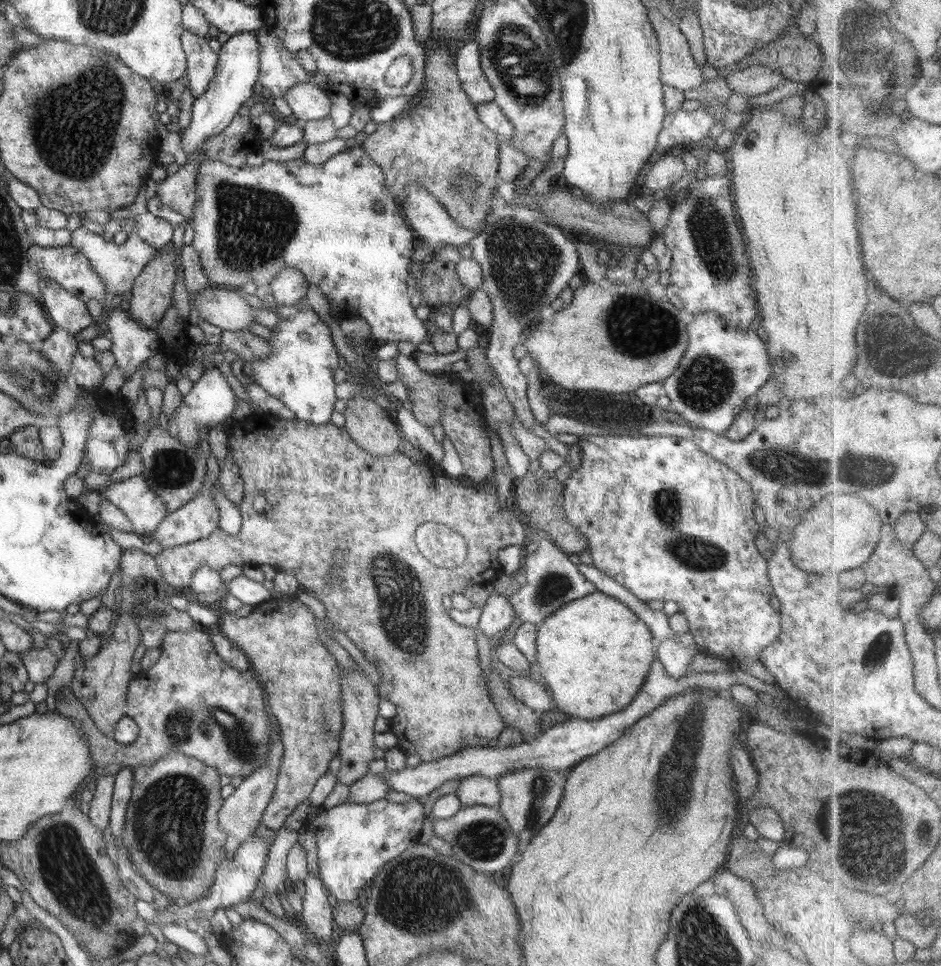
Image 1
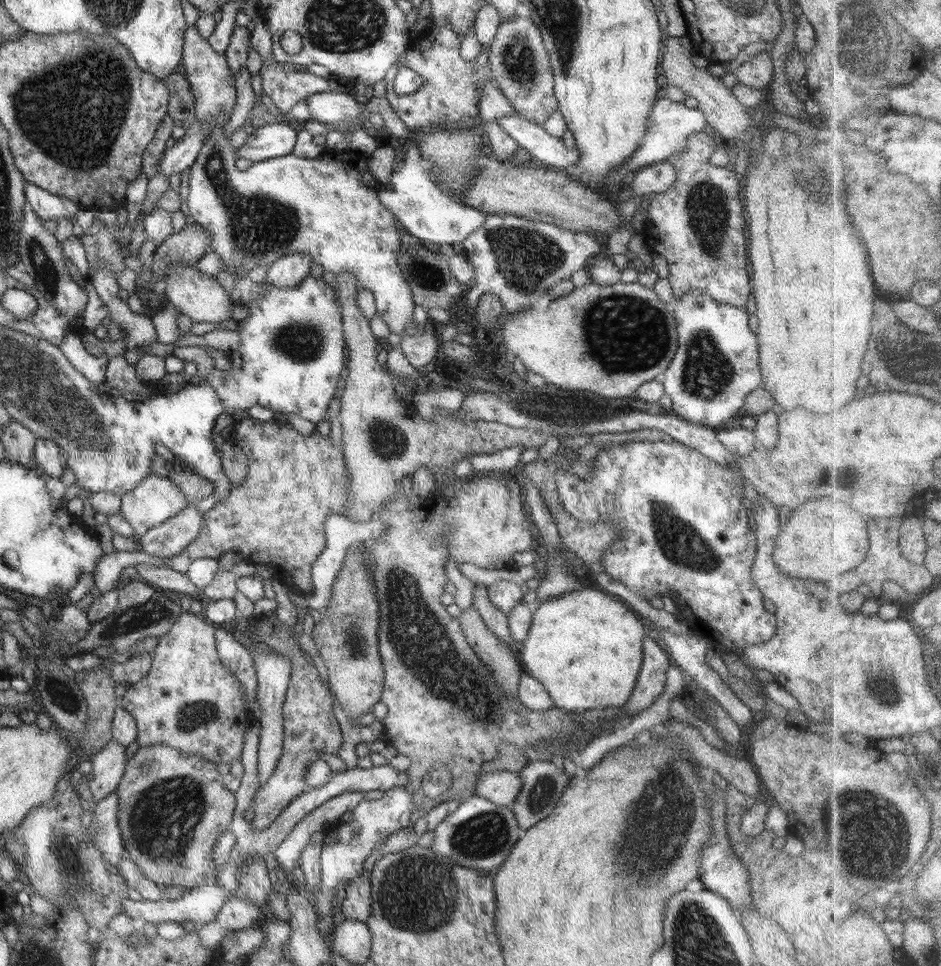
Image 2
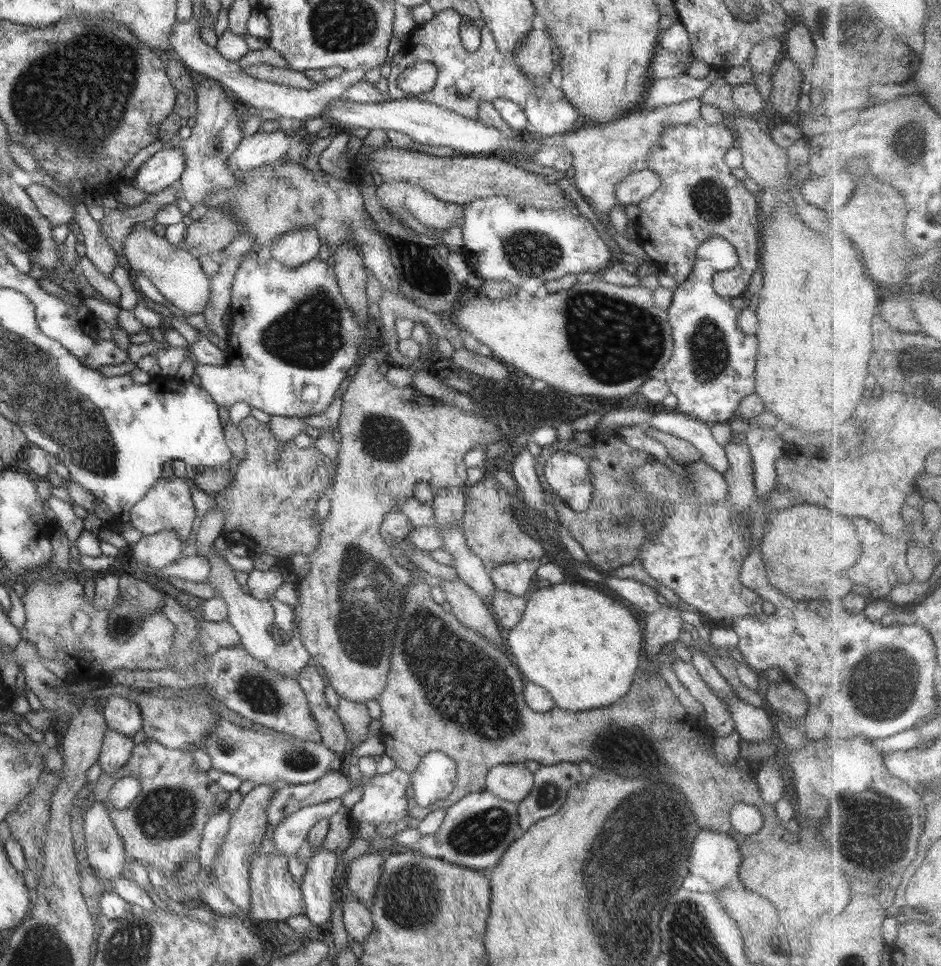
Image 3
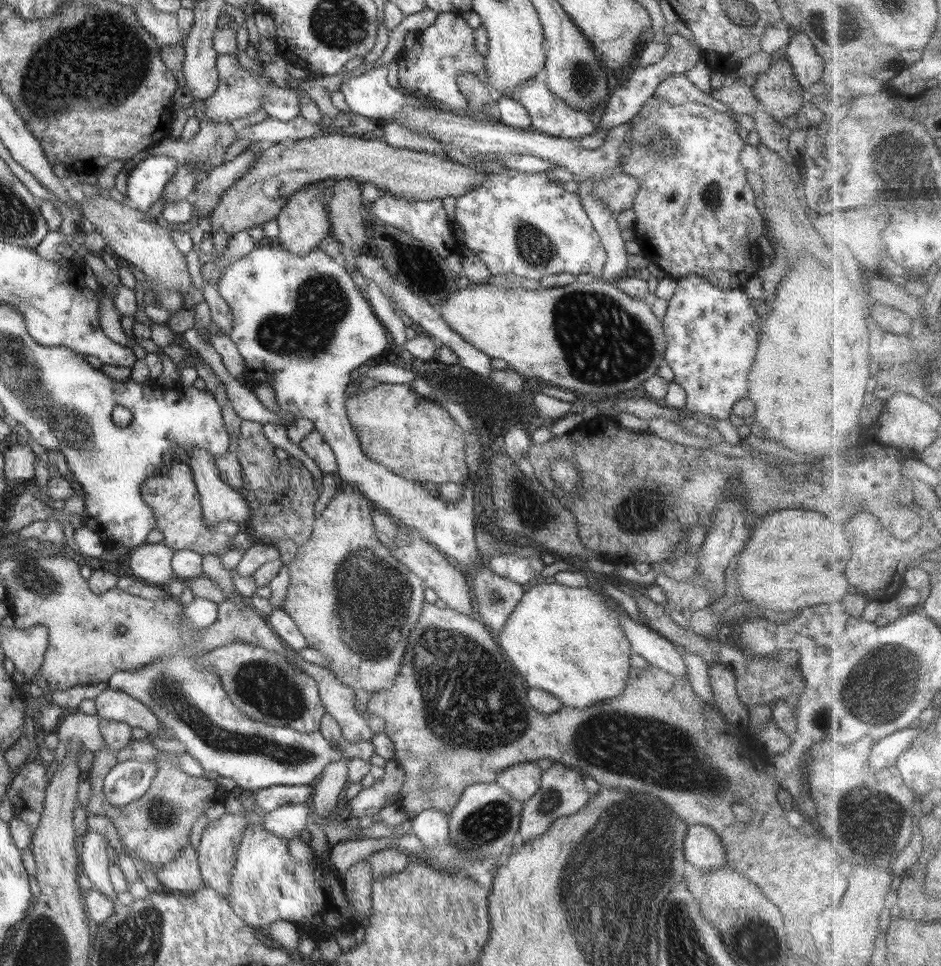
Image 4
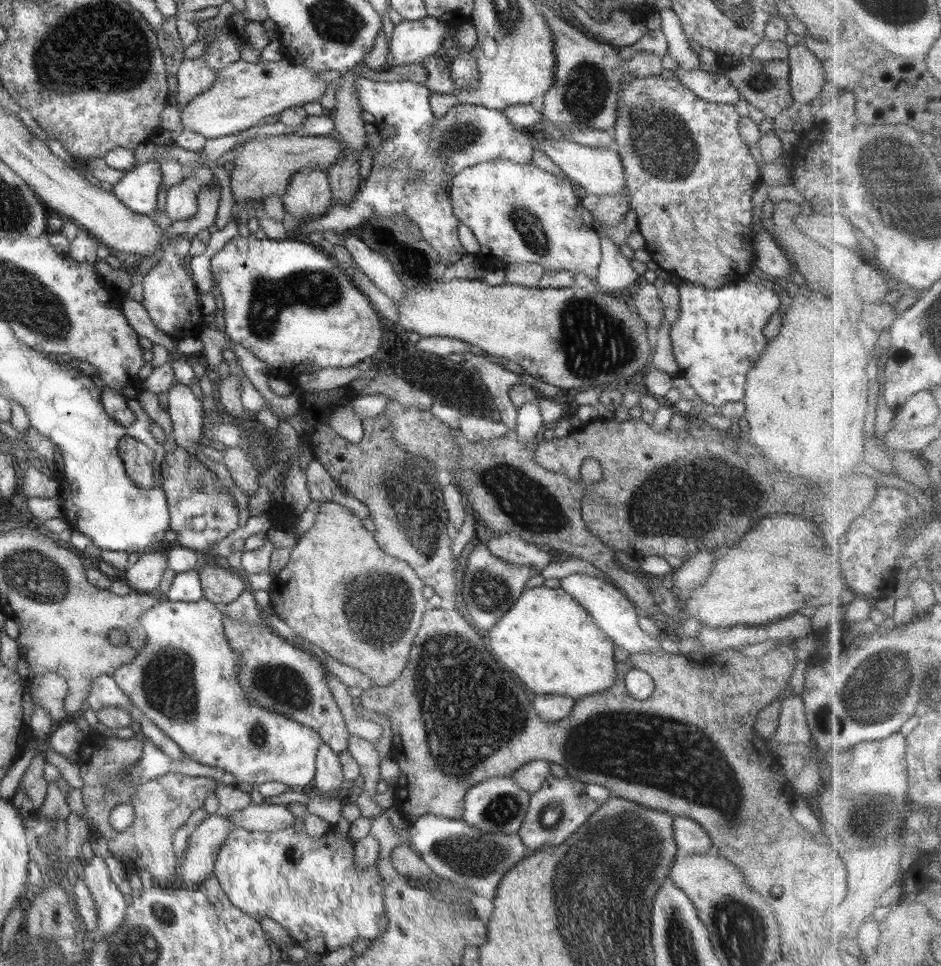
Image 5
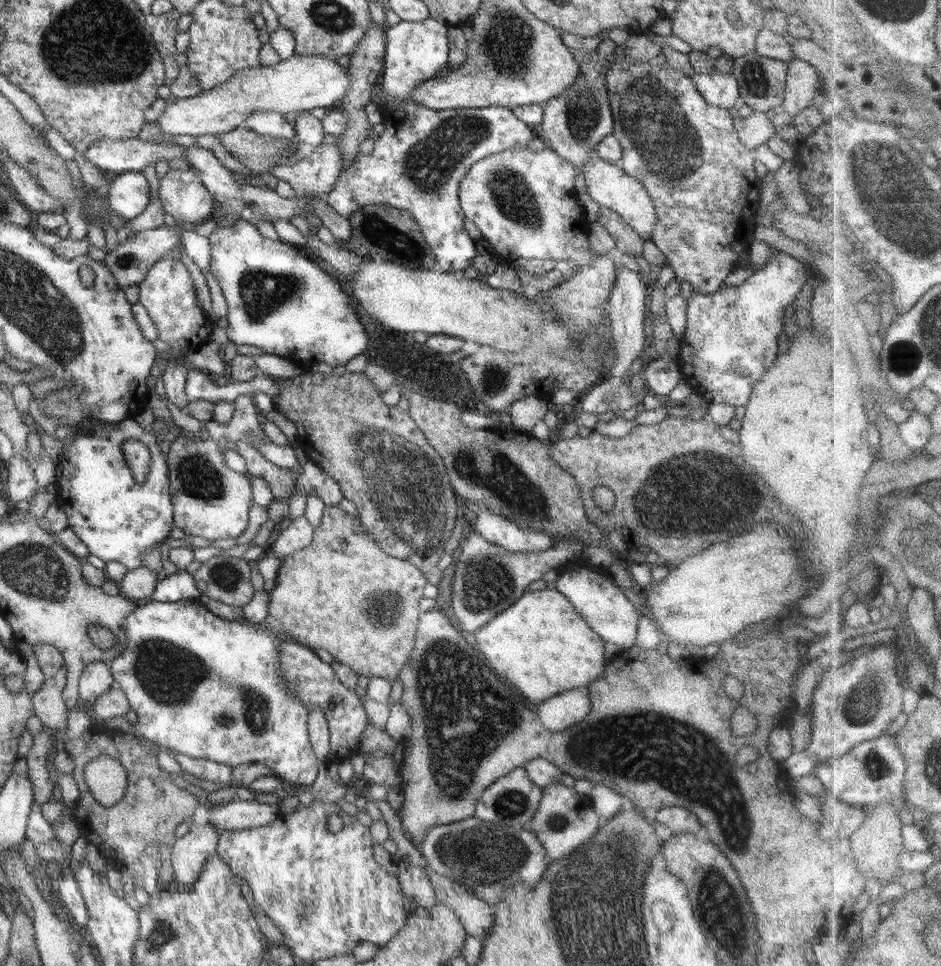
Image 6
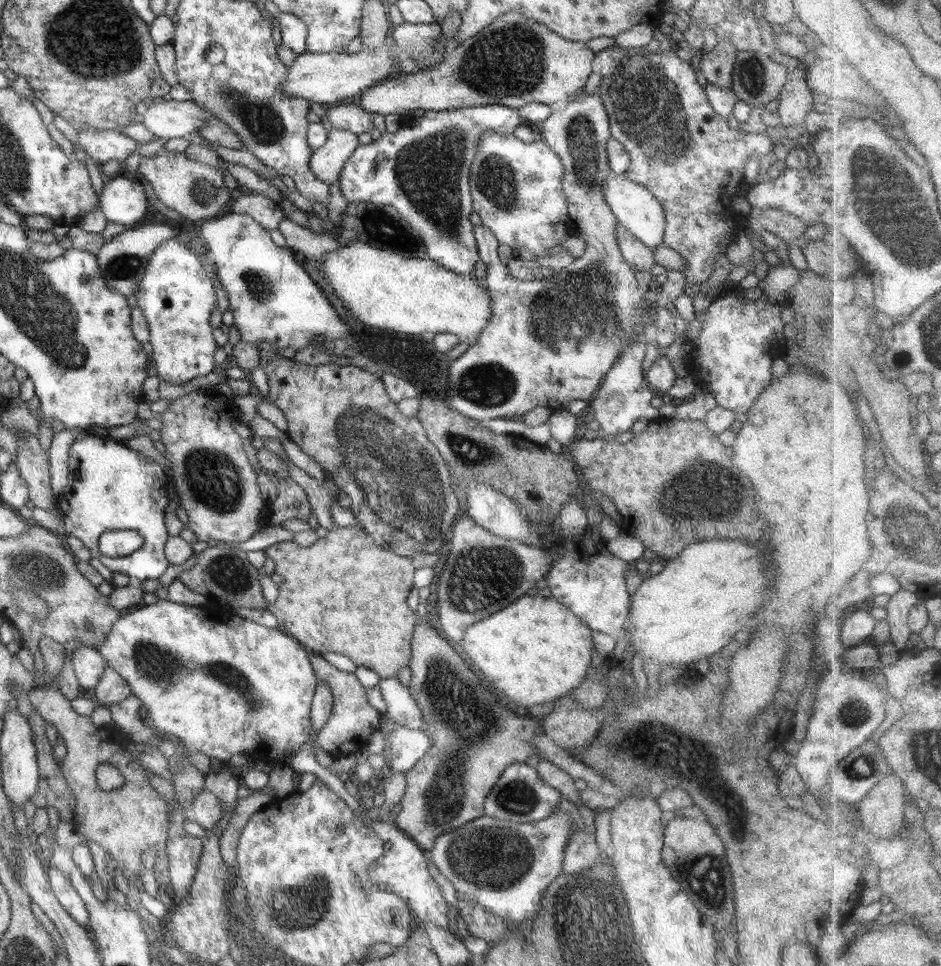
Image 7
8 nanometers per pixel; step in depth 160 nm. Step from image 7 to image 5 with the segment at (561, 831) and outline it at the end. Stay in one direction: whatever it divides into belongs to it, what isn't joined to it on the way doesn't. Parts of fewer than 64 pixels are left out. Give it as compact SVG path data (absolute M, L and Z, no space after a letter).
M433 814L419 816L414 825L409 826L407 834L406 842L438 877L462 884L472 894L490 900L495 897L498 883L506 876L506 872L530 852L516 832L482 833L475 826L466 824L463 819L454 820Z

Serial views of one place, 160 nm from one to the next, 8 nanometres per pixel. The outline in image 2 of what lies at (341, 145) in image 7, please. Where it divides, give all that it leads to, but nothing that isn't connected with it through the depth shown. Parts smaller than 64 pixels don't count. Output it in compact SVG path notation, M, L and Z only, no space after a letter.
M304 252L282 256L268 268L266 282L280 289L298 287L310 275L311 266L312 259Z

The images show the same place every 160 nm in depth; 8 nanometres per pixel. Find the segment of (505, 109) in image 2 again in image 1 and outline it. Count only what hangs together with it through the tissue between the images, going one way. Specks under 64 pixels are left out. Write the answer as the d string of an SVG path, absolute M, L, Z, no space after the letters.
M476 40L462 42L456 47L455 67L461 87L474 106L495 100L495 92L483 73L480 49Z

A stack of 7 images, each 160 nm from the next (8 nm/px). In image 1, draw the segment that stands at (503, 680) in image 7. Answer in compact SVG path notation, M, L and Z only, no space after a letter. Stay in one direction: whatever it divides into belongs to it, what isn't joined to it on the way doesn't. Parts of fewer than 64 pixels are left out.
M598 590L565 604L556 614L545 618L538 625L536 644L537 664L532 665L532 670L540 672L546 680L555 707L568 717L586 720L596 720L626 708L642 688L655 661L653 634L648 625L622 601Z

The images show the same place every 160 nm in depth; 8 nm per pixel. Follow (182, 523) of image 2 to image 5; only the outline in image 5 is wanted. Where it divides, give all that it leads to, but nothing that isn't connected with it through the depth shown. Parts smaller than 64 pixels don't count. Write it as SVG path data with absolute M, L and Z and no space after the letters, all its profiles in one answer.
M157 549L139 554L137 562L128 565L121 577L133 588L134 592L152 593L158 590L167 566L167 556Z

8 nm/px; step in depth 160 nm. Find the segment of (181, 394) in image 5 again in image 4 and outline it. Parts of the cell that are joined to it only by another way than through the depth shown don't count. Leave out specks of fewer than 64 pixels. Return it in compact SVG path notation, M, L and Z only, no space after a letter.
M201 446L191 451L193 454L189 455L188 464L193 472L202 516L207 526L214 526L225 520L236 523L247 521L251 515L250 507L238 490L220 478L215 457Z

